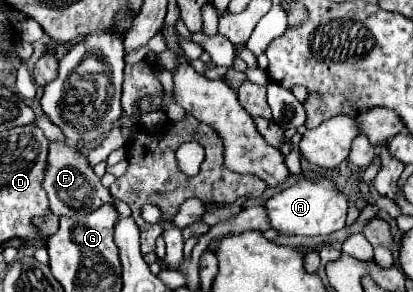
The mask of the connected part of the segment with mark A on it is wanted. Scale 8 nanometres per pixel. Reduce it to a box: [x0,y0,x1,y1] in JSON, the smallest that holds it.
[265,179,347,237]

